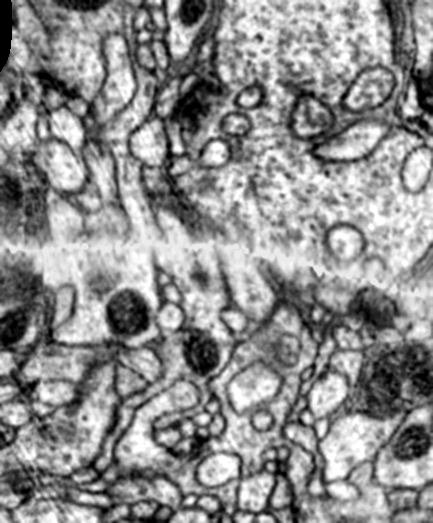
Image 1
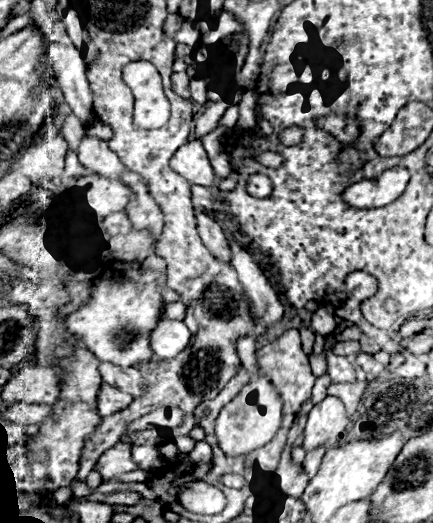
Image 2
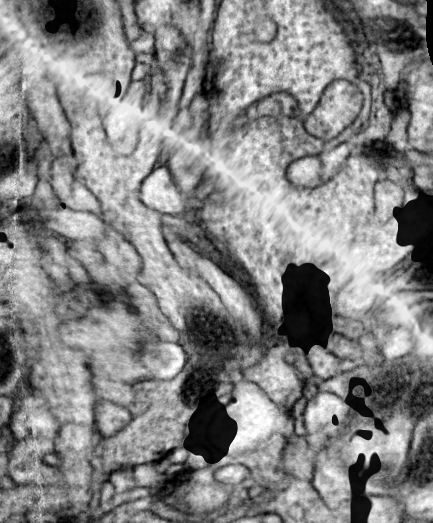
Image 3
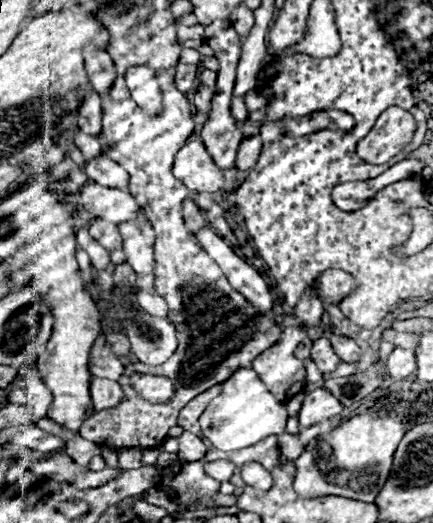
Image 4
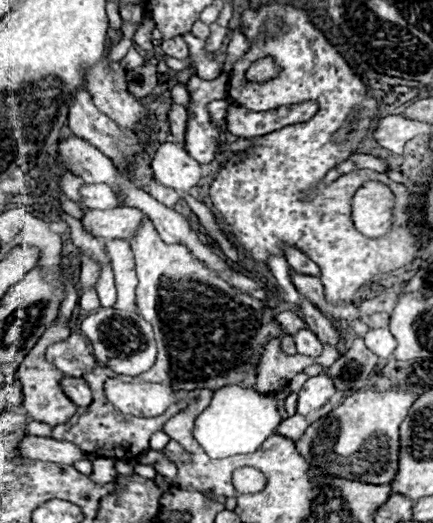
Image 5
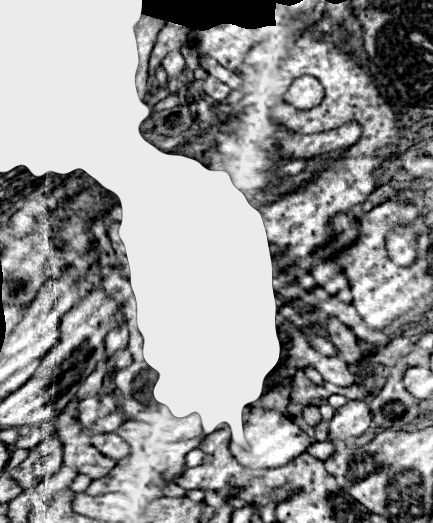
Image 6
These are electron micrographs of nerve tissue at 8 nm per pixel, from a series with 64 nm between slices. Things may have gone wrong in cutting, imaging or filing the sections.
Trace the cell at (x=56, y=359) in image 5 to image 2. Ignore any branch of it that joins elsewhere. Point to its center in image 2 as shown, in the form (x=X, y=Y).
(x=129, y=379)

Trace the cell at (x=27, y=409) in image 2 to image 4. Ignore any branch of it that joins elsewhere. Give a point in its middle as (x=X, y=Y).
(x=13, y=415)

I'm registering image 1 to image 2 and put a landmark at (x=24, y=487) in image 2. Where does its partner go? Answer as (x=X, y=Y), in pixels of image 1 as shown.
(x=43, y=467)

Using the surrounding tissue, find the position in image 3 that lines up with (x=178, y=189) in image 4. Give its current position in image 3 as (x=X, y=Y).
(x=151, y=214)

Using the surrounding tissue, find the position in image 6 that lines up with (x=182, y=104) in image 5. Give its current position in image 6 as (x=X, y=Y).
(x=223, y=146)

